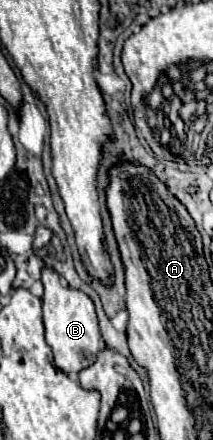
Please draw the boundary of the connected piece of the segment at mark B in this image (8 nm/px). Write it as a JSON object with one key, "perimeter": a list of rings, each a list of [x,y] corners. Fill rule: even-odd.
{"perimeter":[[[52,267],[42,269],[42,283],[44,283],[42,305],[44,305],[46,343],[52,347],[54,365],[70,375],[78,375],[78,371],[92,365],[92,361],[100,351],[100,329],[94,303],[84,291],[62,285],[62,277]]]}

